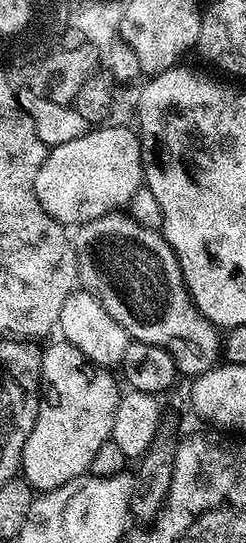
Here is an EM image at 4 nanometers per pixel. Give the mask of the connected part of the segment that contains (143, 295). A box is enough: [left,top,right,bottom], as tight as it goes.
[75,210,223,378]

